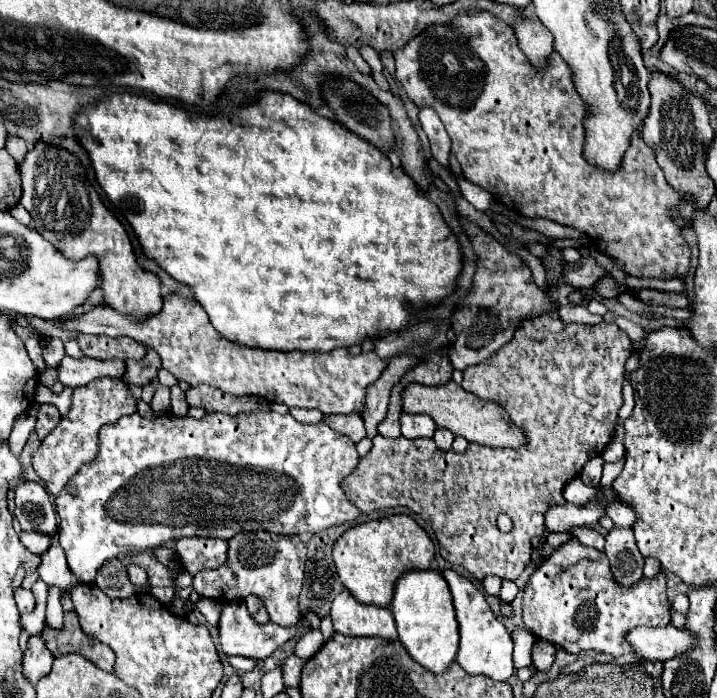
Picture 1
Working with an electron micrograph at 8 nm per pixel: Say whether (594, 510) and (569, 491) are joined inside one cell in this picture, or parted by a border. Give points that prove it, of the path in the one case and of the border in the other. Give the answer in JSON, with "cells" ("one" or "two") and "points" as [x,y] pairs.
{"cells":"two","points":[[565,502],[575,504],[576,506],[583,506],[584,504],[587,504],[590,500],[596,499],[599,496],[598,487]]}

